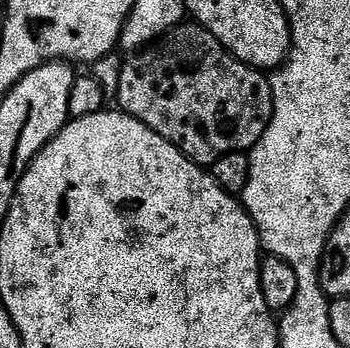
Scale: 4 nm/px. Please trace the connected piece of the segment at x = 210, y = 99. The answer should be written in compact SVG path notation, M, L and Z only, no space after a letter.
M179 25L173 27L171 31L166 32L161 39L141 48L133 53L127 54L126 64L118 71L118 103L125 114L131 115L136 121L143 123L148 129L152 129L160 137L164 137L169 143L183 151L188 158L199 165L212 165L222 155L233 155L235 153L249 152L251 147L255 147L260 141L260 137L264 133L264 129L270 123L270 116L274 113L274 95L270 91L269 78L261 70L253 67L247 67L245 63L241 63L234 58L215 35L205 31L203 27L197 25Z

